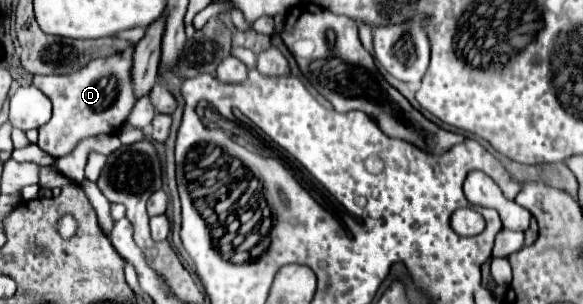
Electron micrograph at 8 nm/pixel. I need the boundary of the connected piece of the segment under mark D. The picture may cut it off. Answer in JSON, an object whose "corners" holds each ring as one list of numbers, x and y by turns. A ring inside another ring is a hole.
{"corners":[[126,47,122,53,92,59,86,67,68,75,36,75,34,87,52,101,52,119,38,129,38,147,58,159,86,137,116,133,138,101,132,89,132,55,134,47]]}

